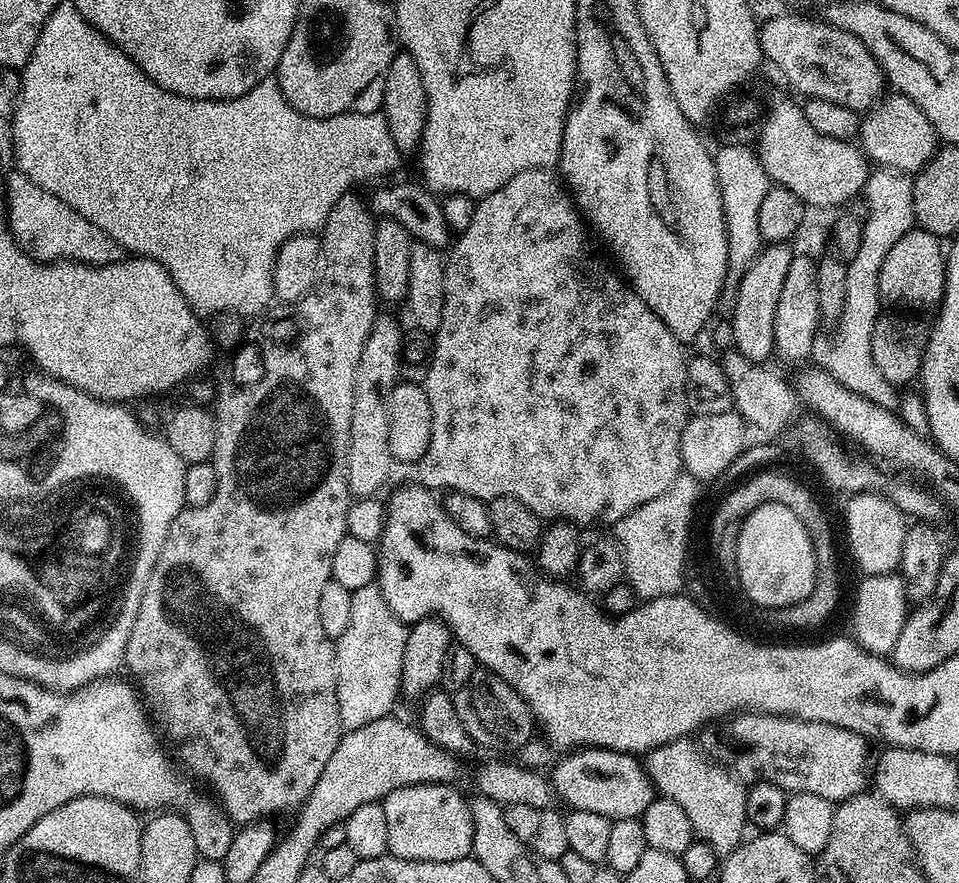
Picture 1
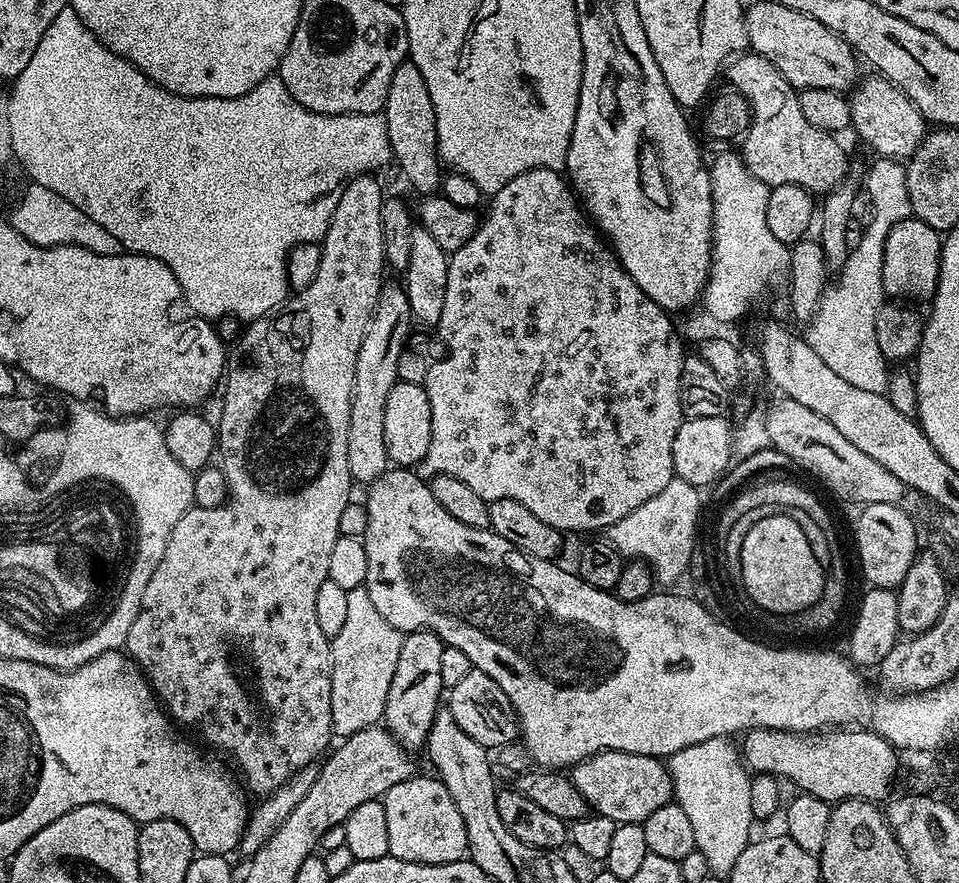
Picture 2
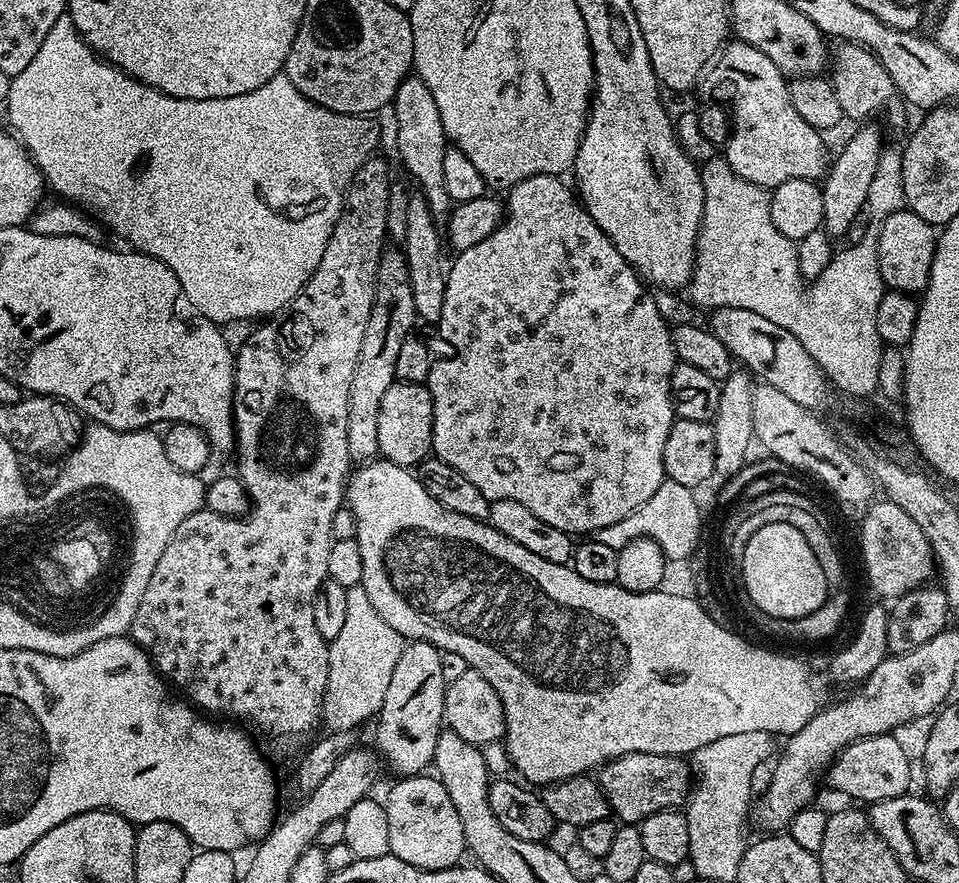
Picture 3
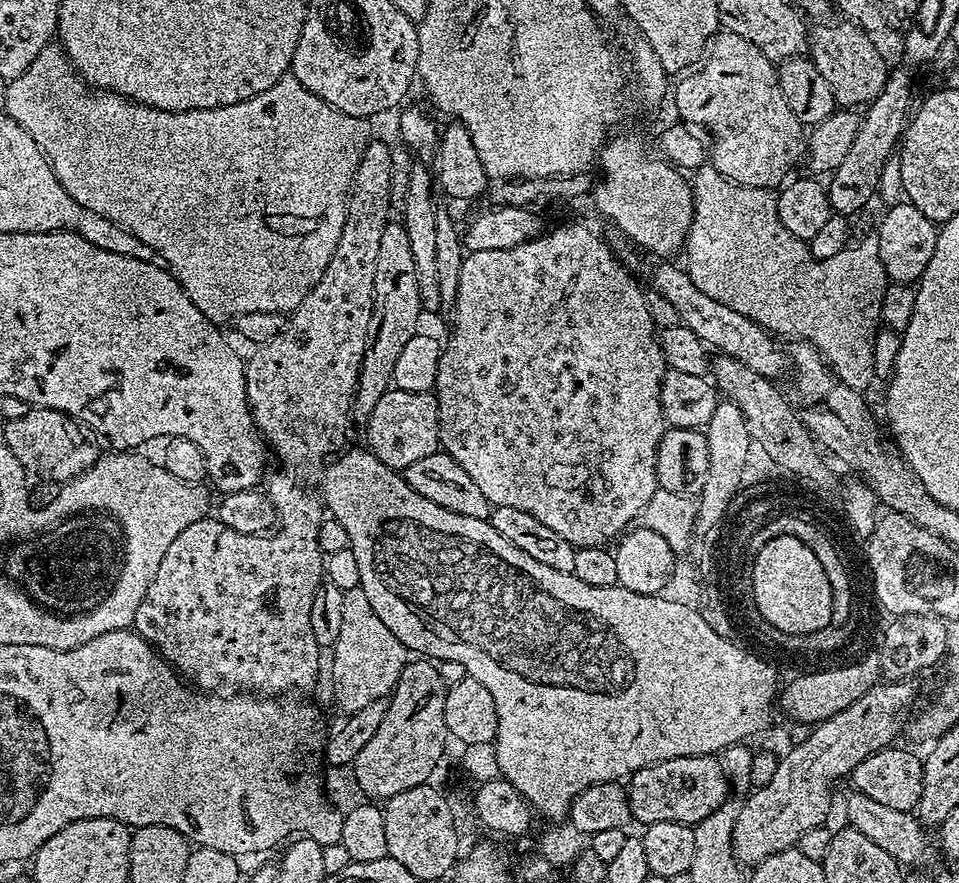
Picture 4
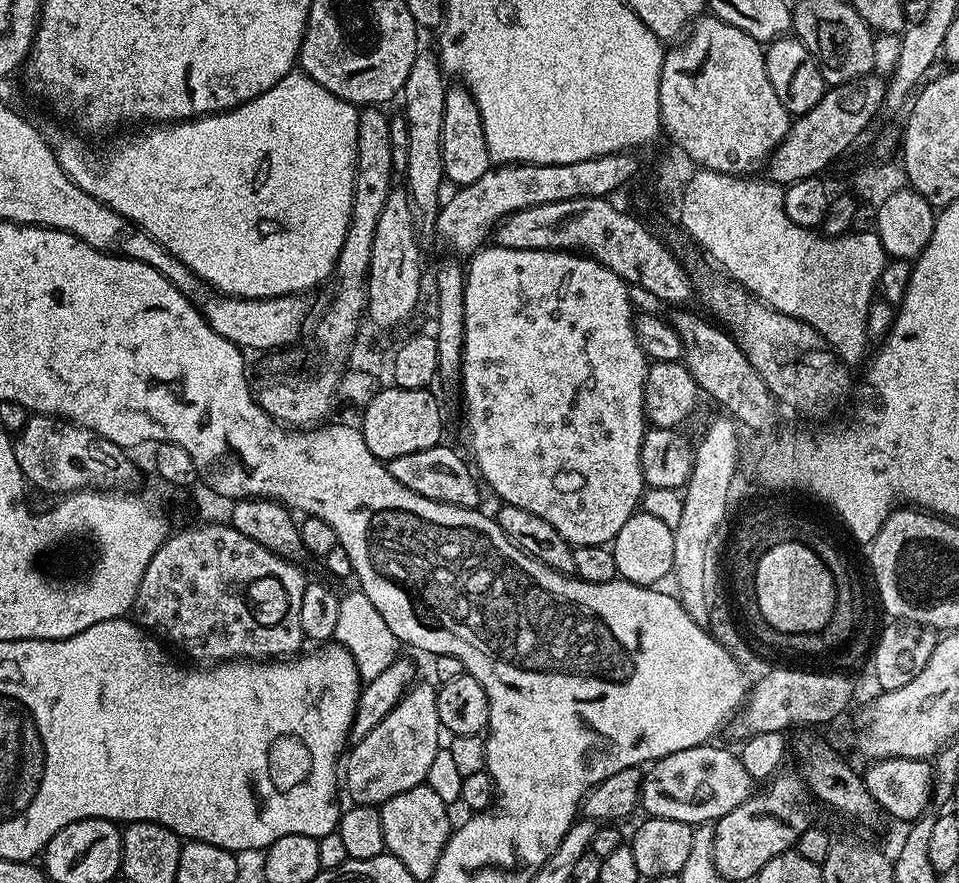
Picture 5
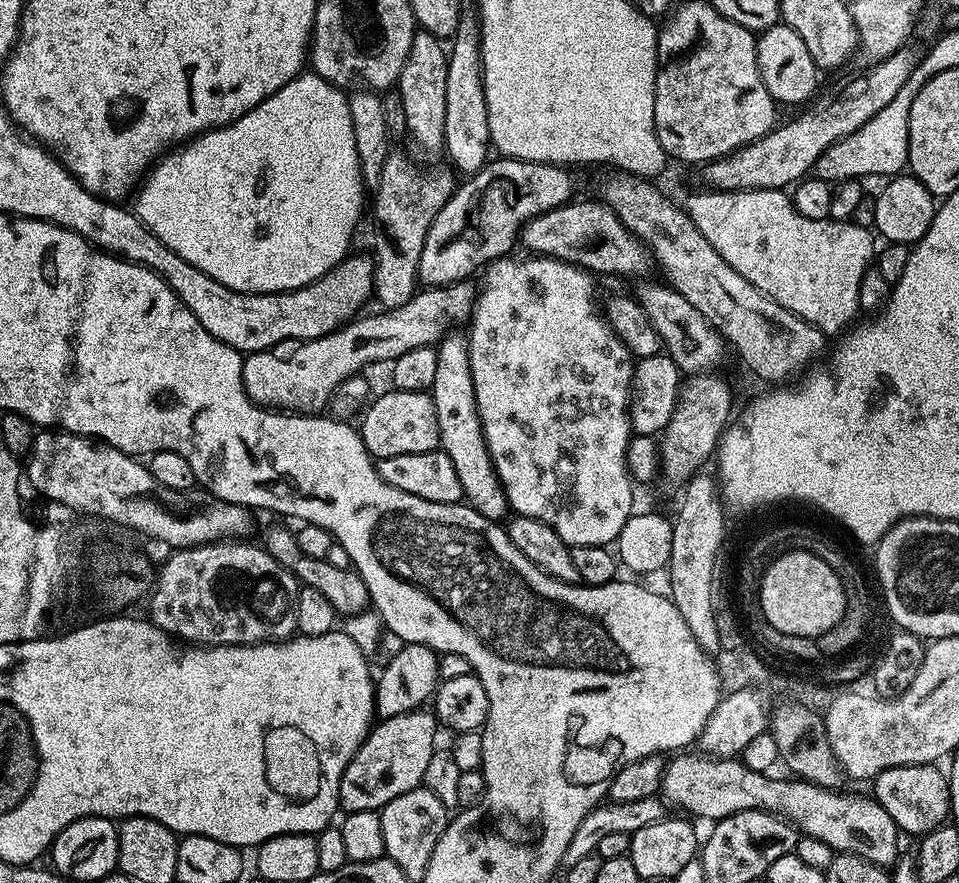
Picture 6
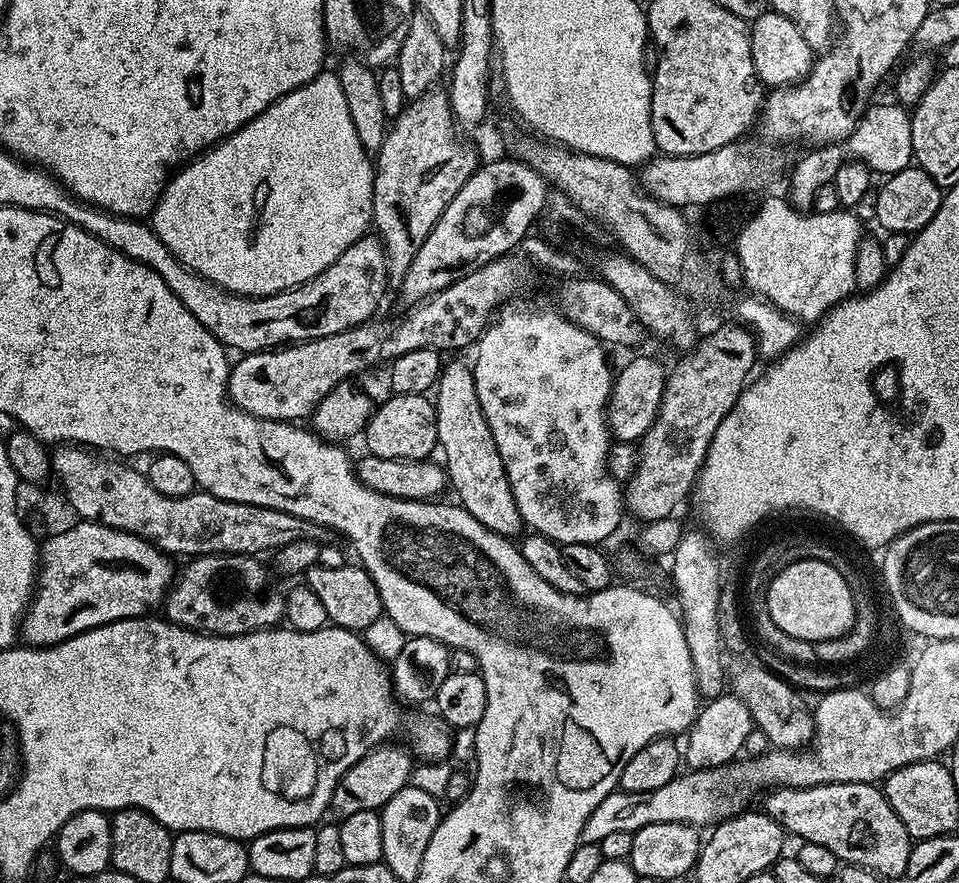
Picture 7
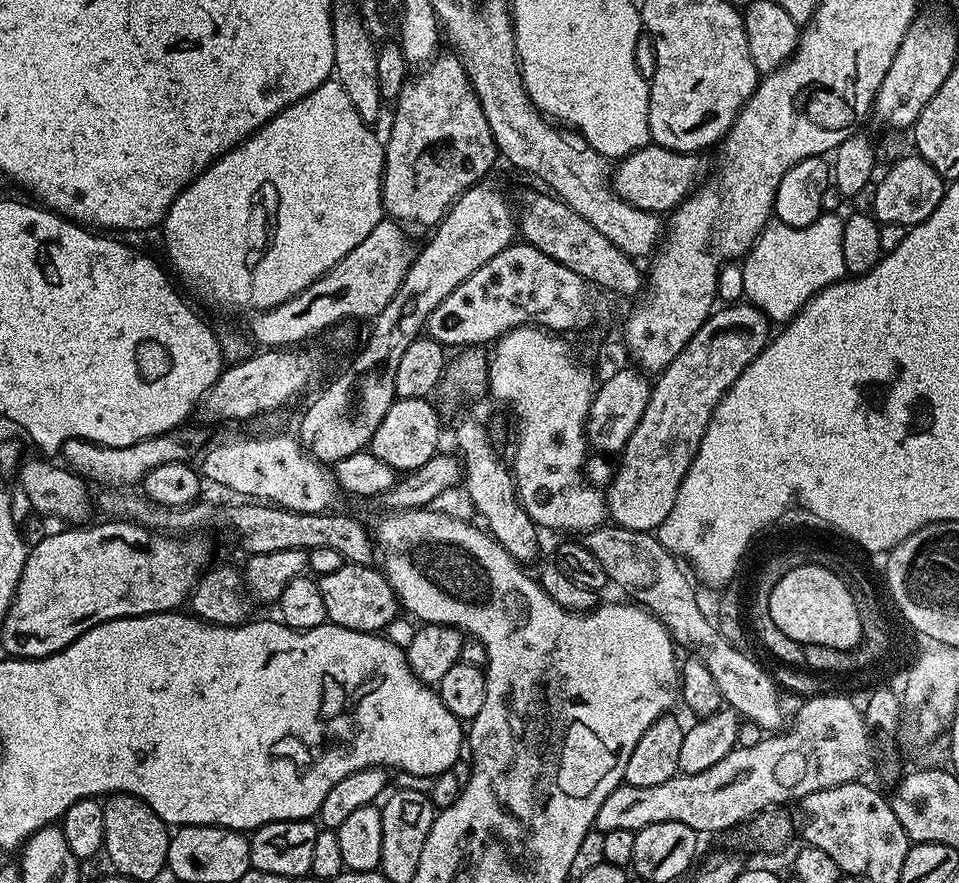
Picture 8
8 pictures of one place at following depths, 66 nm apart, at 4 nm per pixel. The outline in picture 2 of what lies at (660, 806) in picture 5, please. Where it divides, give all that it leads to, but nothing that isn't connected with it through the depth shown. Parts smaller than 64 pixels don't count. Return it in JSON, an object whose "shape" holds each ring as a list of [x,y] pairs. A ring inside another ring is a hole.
{"shape":[[[599,752],[582,762],[573,764],[570,769],[570,779],[574,786],[578,786],[578,794],[586,798],[589,809],[595,815],[610,818],[618,824],[643,824],[658,806],[666,806],[673,803],[672,779],[668,773],[667,763],[663,759],[642,754],[630,754],[629,752]]]}

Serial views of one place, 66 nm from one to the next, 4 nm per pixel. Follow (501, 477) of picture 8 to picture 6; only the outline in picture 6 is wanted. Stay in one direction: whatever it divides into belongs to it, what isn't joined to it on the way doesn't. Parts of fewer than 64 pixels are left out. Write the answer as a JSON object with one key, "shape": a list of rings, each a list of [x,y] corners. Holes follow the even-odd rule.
{"shape":[[[450,331],[441,338],[439,344],[435,345],[435,349],[438,366],[434,373],[430,395],[434,402],[434,414],[438,414],[440,448],[450,458],[450,462],[454,462],[454,470],[458,470],[464,500],[487,520],[503,521],[509,515],[510,509],[492,455],[486,446],[474,398],[474,378],[470,374],[468,337],[463,331]]]}

